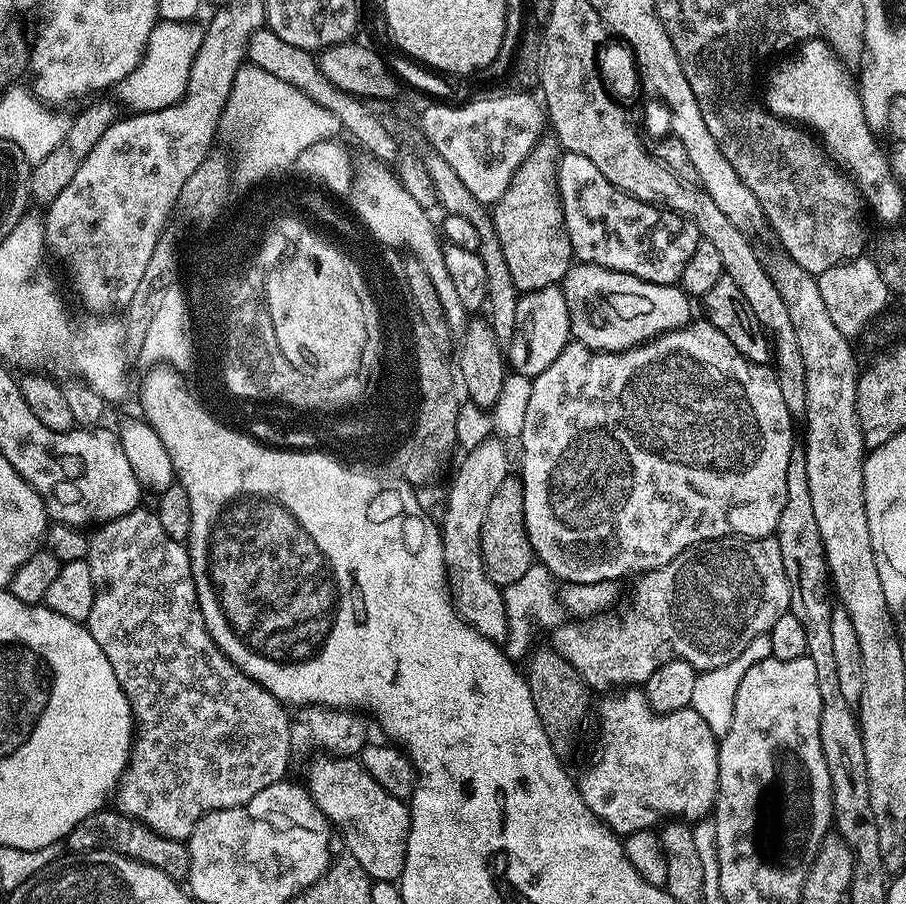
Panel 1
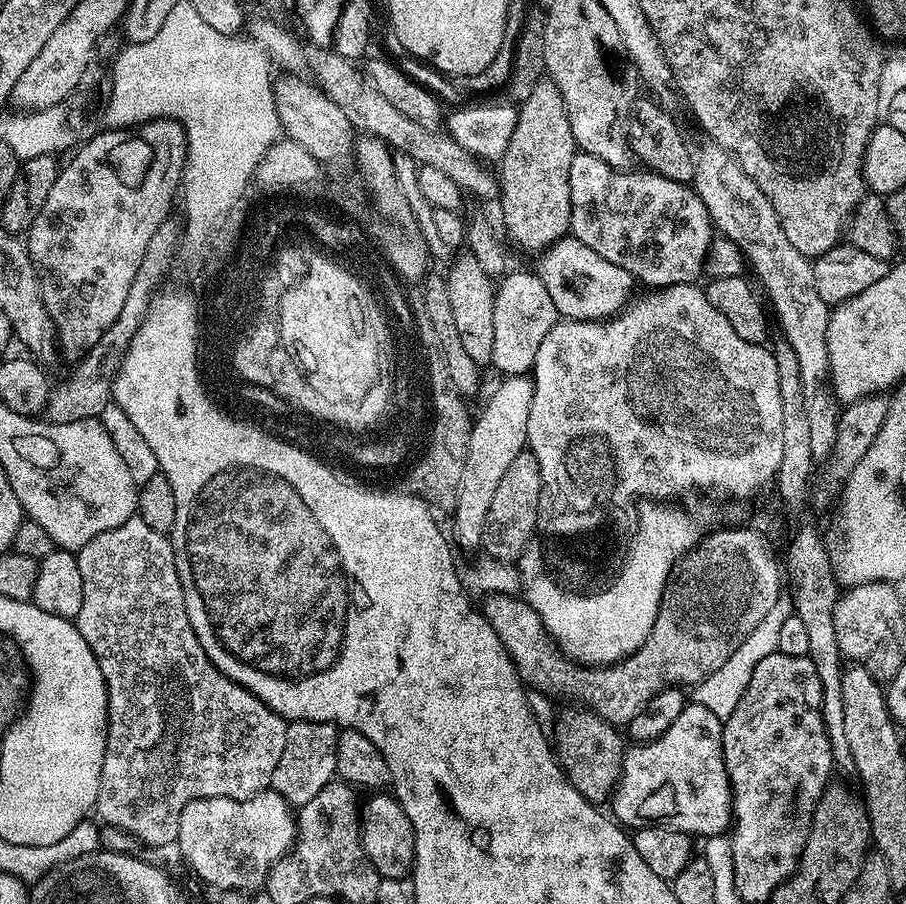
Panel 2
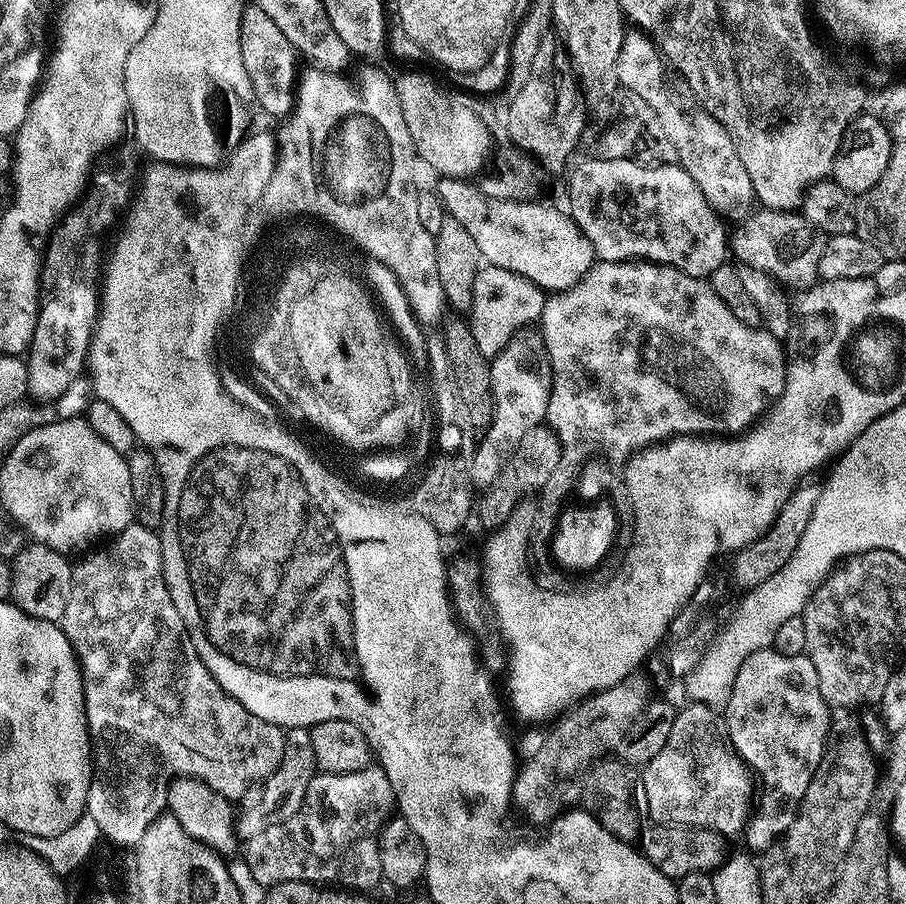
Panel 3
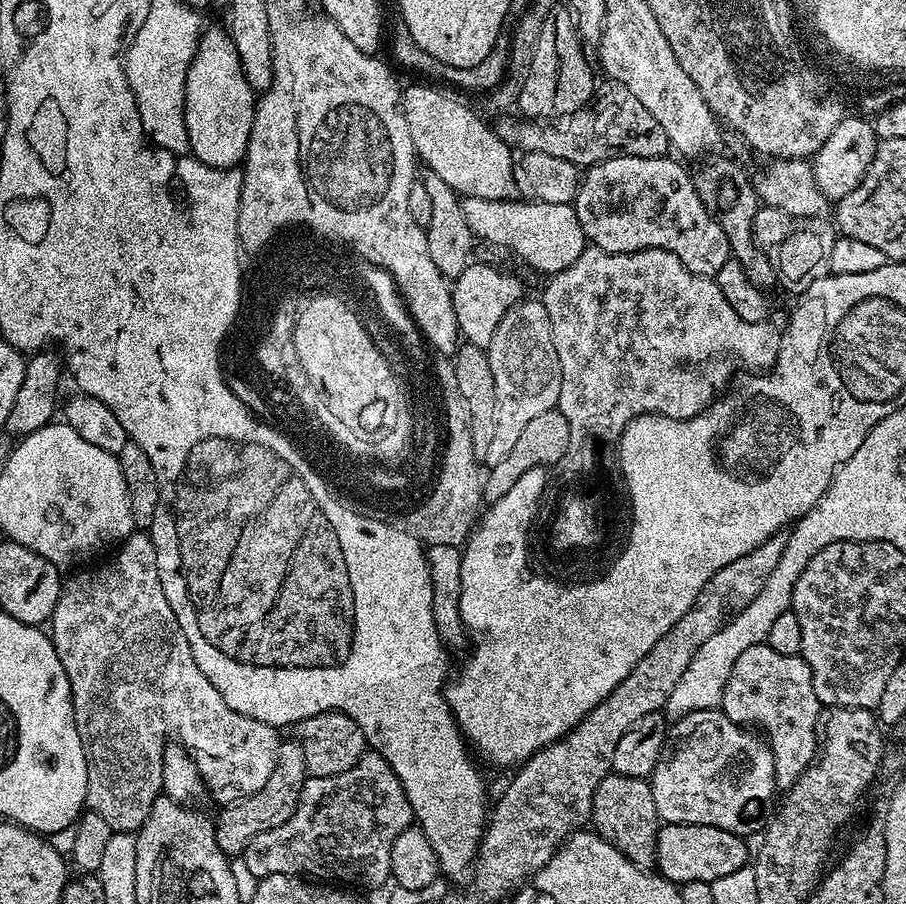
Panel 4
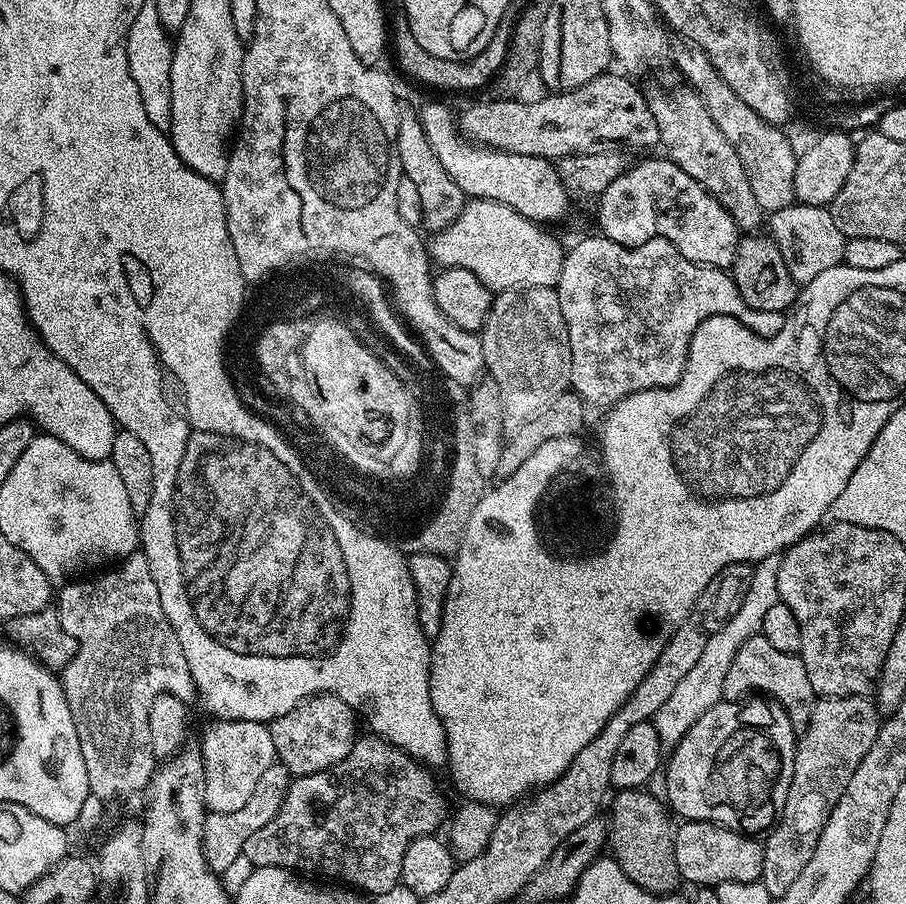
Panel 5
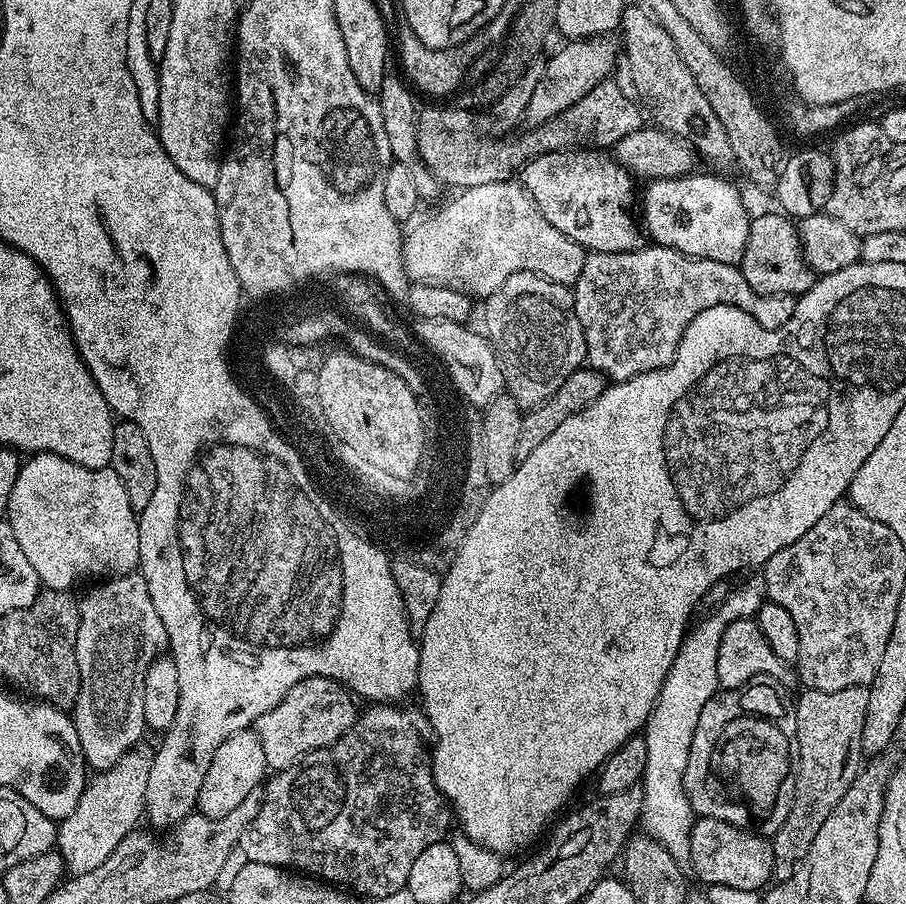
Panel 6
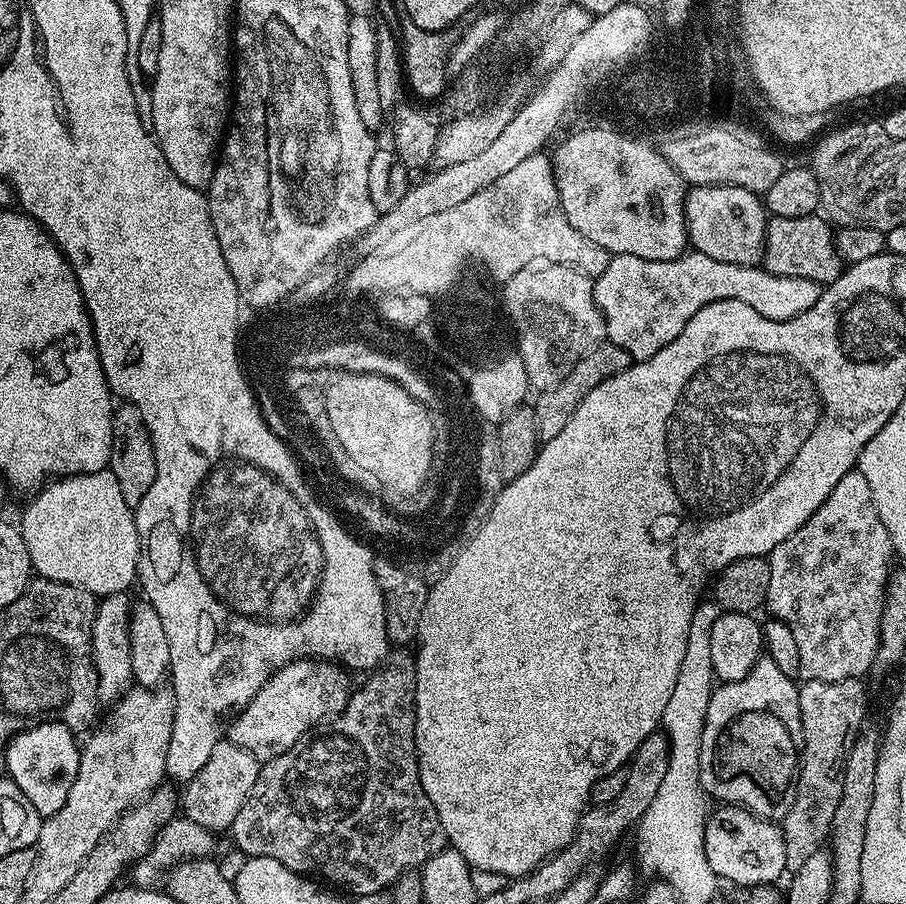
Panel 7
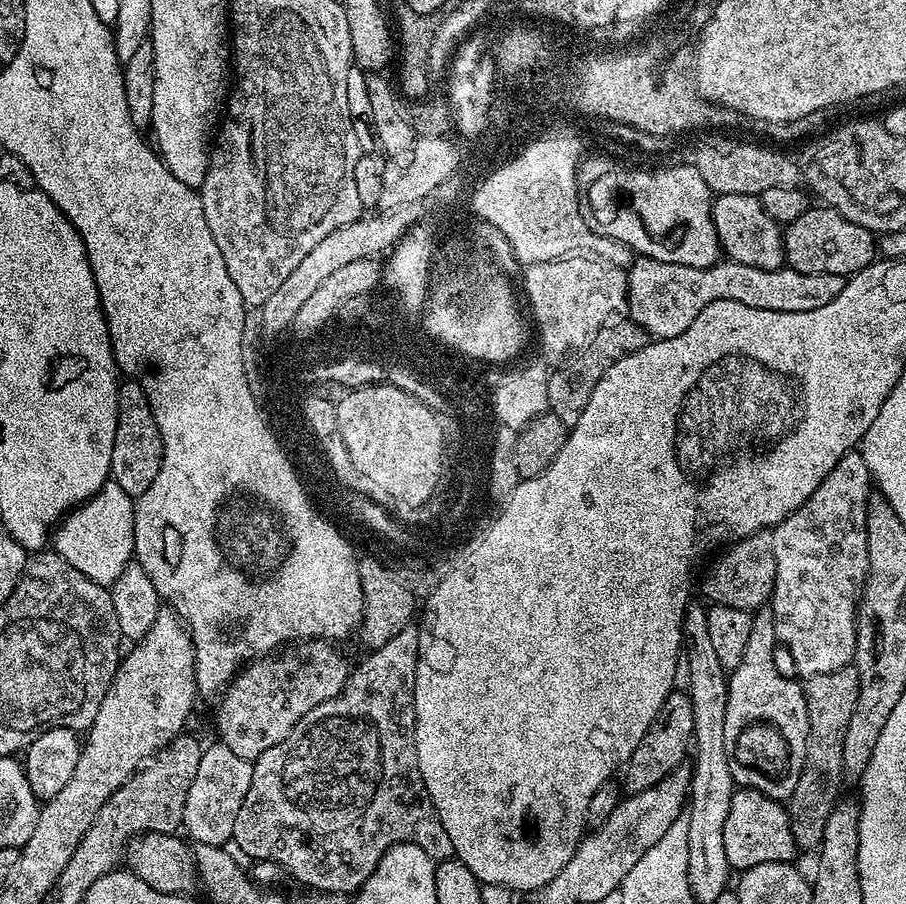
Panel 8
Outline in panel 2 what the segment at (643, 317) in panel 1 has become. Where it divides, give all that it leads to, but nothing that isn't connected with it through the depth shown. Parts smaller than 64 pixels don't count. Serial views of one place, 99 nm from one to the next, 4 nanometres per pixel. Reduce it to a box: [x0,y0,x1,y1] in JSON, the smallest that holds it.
[538,234,634,320]

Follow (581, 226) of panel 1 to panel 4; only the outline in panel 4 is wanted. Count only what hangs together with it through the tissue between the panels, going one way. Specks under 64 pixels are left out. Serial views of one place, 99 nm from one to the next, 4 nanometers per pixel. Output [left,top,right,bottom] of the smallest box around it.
[574,155,732,277]

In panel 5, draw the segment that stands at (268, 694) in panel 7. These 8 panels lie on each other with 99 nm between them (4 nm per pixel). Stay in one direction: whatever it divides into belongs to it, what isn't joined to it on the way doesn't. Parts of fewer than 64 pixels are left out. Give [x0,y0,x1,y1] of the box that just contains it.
[271,694,358,777]

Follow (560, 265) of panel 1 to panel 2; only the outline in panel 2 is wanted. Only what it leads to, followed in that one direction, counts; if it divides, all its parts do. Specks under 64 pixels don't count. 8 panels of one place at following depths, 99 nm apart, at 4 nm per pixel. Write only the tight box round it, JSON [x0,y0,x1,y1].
[498,81,578,248]

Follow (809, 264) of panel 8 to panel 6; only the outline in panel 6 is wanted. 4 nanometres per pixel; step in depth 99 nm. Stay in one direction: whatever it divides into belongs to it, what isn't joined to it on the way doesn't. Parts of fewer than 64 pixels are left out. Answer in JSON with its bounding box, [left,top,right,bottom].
[738,210,818,298]

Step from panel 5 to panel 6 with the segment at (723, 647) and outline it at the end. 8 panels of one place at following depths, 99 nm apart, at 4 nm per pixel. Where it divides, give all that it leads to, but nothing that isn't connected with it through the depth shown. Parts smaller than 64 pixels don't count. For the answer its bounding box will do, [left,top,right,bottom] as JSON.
[642,575,766,862]

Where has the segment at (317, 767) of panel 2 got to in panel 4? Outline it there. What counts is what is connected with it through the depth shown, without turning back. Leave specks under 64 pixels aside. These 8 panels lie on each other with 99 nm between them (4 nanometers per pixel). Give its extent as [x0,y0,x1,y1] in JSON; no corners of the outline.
[215,739,307,857]

